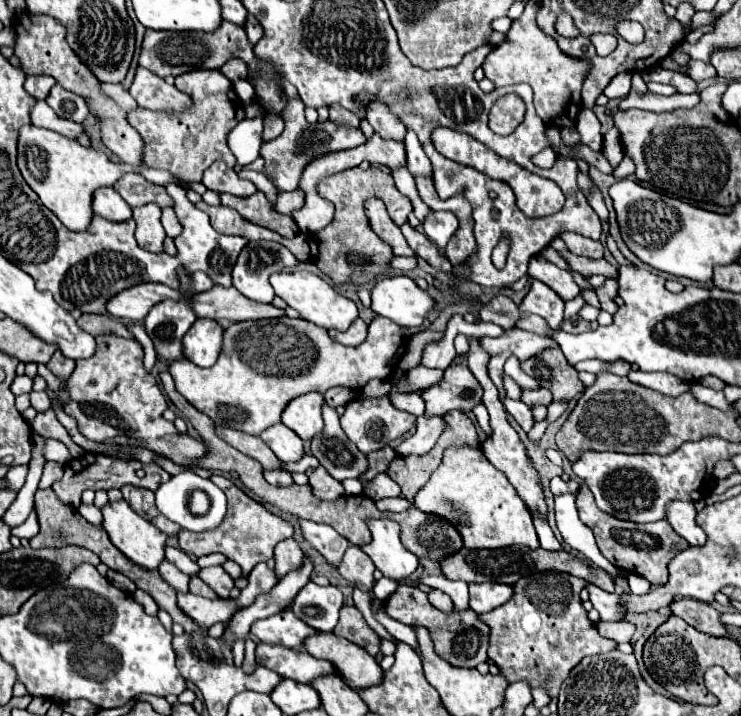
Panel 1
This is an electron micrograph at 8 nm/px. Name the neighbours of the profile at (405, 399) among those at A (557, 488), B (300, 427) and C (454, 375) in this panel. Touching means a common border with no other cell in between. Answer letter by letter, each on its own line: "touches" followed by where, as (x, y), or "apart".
A: apart
B: apart
C: touches (424, 401)

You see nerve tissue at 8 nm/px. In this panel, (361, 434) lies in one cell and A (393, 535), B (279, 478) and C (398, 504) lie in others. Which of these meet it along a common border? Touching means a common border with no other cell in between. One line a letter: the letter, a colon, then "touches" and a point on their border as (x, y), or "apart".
A: apart
B: apart
C: apart

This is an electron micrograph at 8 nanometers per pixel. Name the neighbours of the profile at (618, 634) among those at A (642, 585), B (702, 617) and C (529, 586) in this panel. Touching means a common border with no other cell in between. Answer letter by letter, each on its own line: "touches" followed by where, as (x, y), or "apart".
A: apart
B: apart
C: touches (604, 636)

